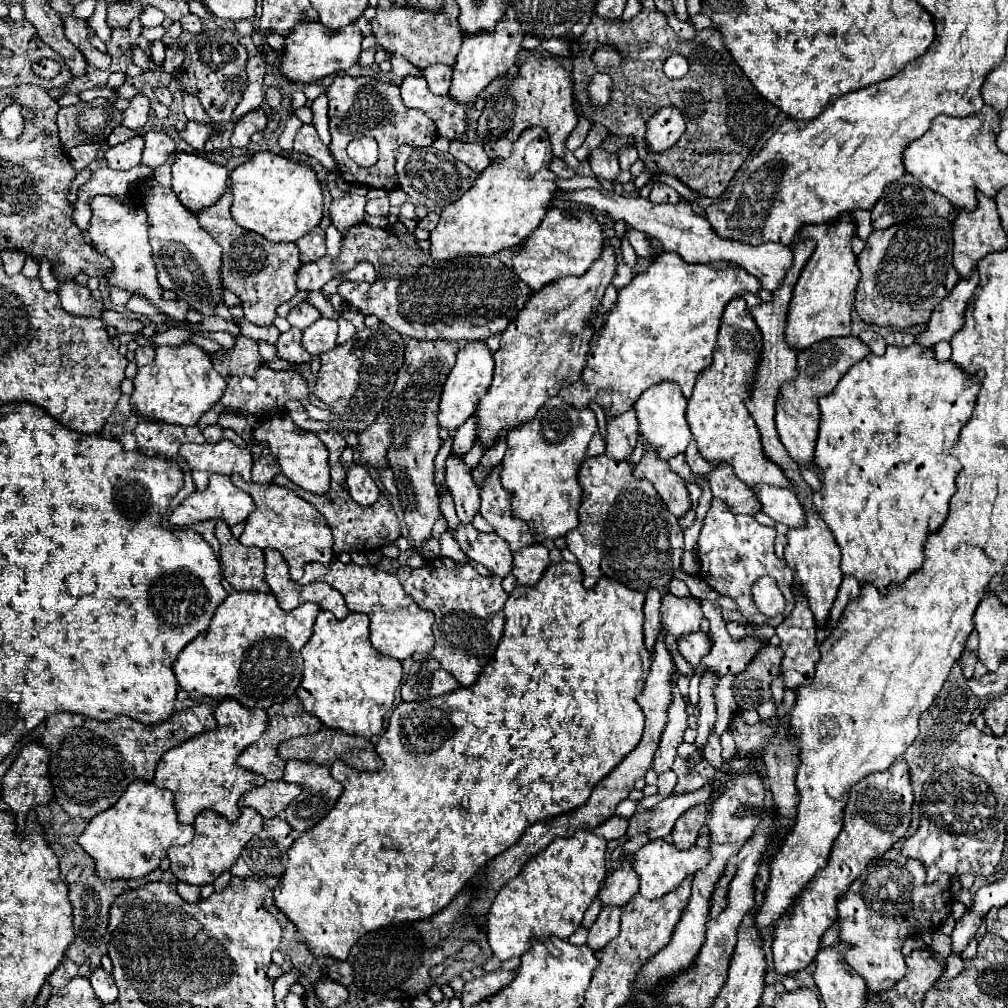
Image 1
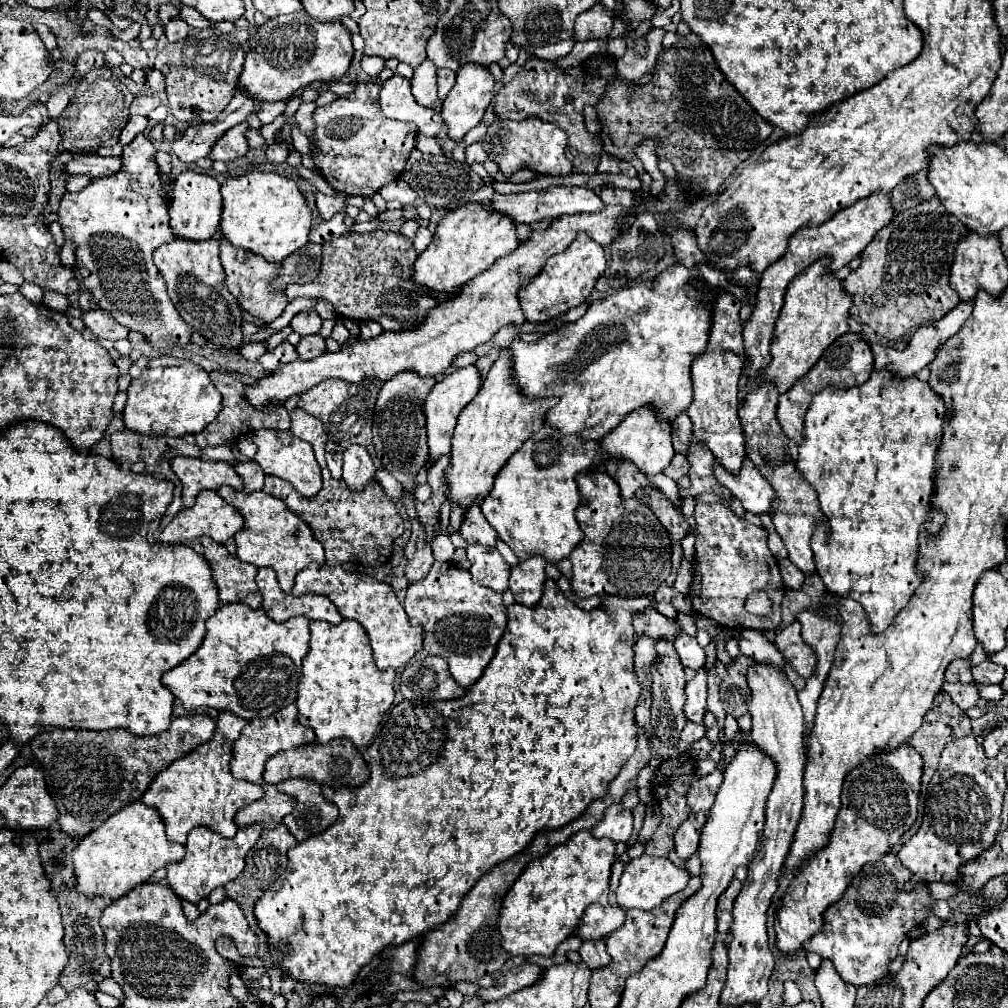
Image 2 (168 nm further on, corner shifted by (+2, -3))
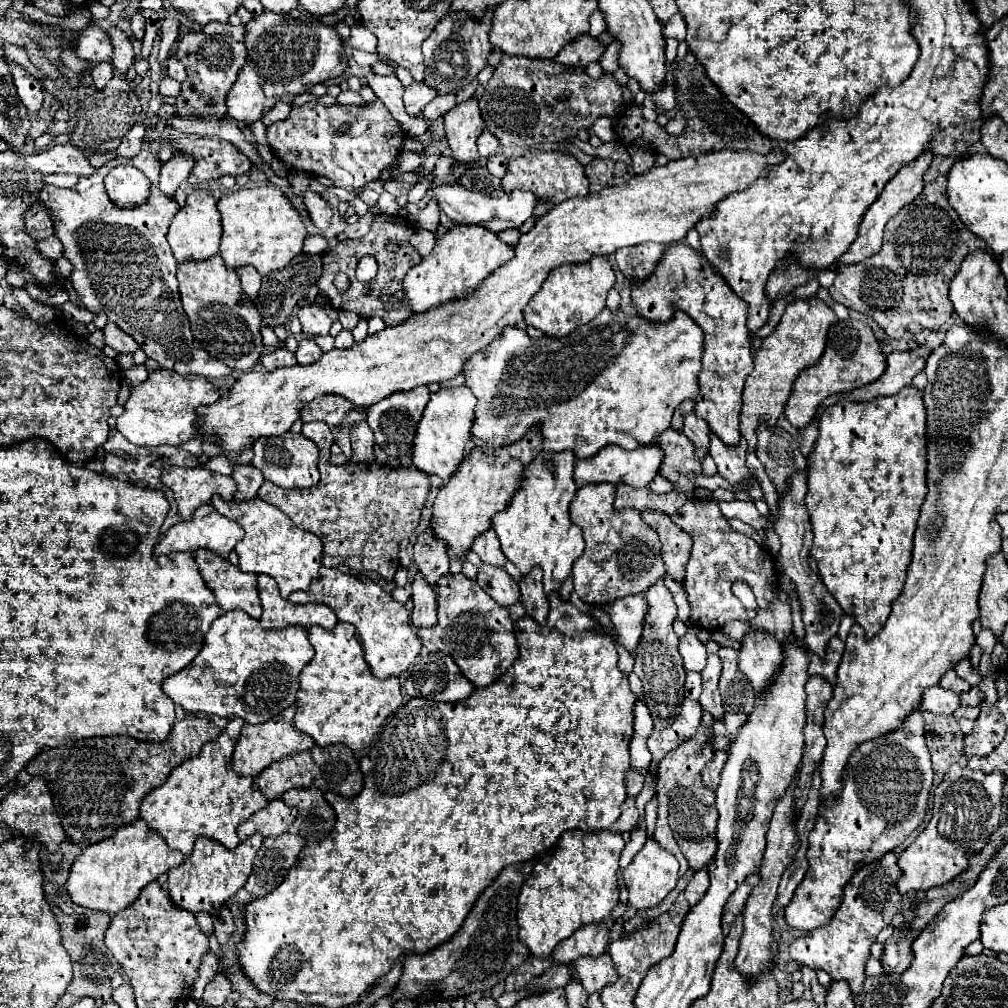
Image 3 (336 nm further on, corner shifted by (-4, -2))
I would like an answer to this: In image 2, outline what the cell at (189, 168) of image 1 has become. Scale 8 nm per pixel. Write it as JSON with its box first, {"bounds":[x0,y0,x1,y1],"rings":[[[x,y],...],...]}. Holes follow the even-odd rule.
{"bounds":[169,170,221,240],"rings":[[[193,170],[181,172],[175,178],[173,186],[173,202],[169,208],[169,218],[171,218],[171,230],[175,236],[189,238],[189,240],[207,240],[215,236],[215,230],[219,228],[221,220],[221,184],[209,176],[209,174],[199,174]]]}

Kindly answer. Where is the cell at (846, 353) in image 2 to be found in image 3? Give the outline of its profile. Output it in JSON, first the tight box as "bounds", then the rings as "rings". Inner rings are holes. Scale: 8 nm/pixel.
{"bounds":[785,319,887,427],"rings":[[[837,319],[827,333],[827,345],[823,357],[811,365],[809,369],[801,371],[795,377],[795,385],[791,389],[789,401],[785,405],[785,417],[793,427],[803,427],[811,423],[813,415],[817,413],[817,407],[823,399],[835,393],[845,393],[849,389],[859,389],[883,375],[887,369],[885,355],[881,351],[881,345],[877,337],[873,335],[873,329],[859,321],[859,319]]]}

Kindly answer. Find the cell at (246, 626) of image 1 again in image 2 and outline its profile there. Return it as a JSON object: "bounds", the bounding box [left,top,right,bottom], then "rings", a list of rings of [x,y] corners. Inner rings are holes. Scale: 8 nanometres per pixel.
{"bounds":[163,604,309,720],"rings":[[[221,604],[207,620],[207,634],[201,646],[179,666],[163,674],[163,684],[183,702],[185,710],[209,706],[215,710],[229,710],[245,720],[267,718],[297,698],[297,684],[301,678],[301,660],[309,650],[309,618],[291,618],[289,622],[275,622],[263,608],[249,608],[241,604]]]}

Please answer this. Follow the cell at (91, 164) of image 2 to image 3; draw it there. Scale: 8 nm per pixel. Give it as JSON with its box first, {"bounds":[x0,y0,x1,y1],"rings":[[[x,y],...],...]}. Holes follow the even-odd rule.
{"bounds":[21,143,95,177],"rings":[[[73,143],[53,145],[35,155],[23,153],[21,157],[23,157],[27,169],[37,171],[41,175],[59,175],[59,173],[69,175],[71,173],[77,177],[87,177],[87,175],[95,173],[95,169],[89,165],[87,155]]]}

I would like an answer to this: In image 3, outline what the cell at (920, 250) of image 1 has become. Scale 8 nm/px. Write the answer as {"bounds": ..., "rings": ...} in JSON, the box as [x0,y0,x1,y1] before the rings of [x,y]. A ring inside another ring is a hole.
{"bounds":[829,175,987,339],"rings":[[[939,175],[935,181],[925,183],[925,189],[909,205],[905,205],[899,211],[899,215],[895,215],[885,225],[885,239],[879,253],[871,255],[861,263],[837,267],[837,277],[829,293],[837,303],[843,303],[847,309],[877,321],[883,327],[883,331],[893,339],[903,337],[903,333],[907,331],[907,325],[913,321],[921,323],[925,329],[935,331],[935,329],[941,329],[951,319],[953,305],[947,299],[947,293],[949,293],[949,283],[959,271],[961,261],[969,253],[981,251],[981,249],[987,251],[987,243],[977,239],[963,225],[963,221],[959,221],[959,215],[955,213],[955,209],[951,209],[947,199],[947,177]]]}

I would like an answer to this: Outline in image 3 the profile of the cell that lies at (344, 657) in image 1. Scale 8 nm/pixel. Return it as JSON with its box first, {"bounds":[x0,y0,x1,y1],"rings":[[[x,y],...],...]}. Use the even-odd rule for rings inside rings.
{"bounds":[295,623,401,751],"rings":[[[337,623],[333,629],[309,629],[309,643],[315,649],[315,657],[313,661],[303,669],[301,677],[299,677],[299,691],[297,691],[297,713],[295,713],[295,727],[309,735],[315,745],[319,747],[327,747],[327,745],[335,745],[335,743],[343,743],[347,745],[351,751],[359,751],[363,747],[367,747],[373,739],[373,735],[377,733],[377,729],[381,727],[381,723],[397,711],[397,707],[401,705],[401,693],[399,693],[399,679],[397,677],[389,677],[389,679],[377,679],[365,657],[363,657],[363,649],[359,645],[359,641],[355,641],[355,631],[351,629],[351,625],[347,623]]]}

